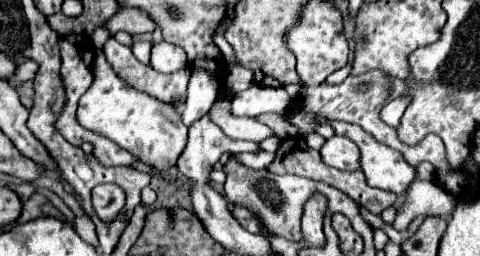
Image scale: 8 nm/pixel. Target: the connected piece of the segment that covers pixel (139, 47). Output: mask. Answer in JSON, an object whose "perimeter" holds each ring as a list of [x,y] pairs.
{"perimeter":[[[135,42],[131,50],[135,52],[135,58],[137,58],[139,62],[143,62],[143,64],[147,64],[147,66],[149,66],[149,56],[151,56],[151,42]]]}

